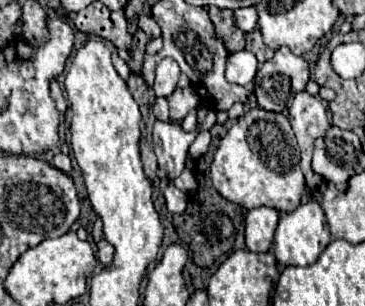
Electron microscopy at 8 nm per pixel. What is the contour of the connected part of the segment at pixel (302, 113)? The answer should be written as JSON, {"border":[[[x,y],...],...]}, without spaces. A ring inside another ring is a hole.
{"border":[[[307,91],[297,93],[289,107],[289,123],[301,149],[301,169],[305,173],[305,183],[311,191],[315,191],[323,183],[323,177],[313,173],[311,155],[315,139],[323,137],[323,133],[327,133],[327,129],[331,127],[327,107],[323,105],[321,97],[313,97]]]}

